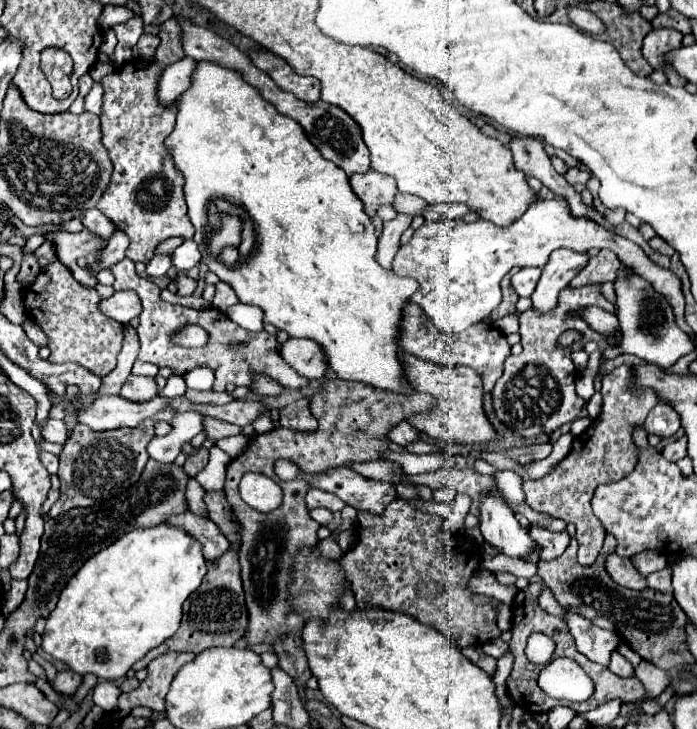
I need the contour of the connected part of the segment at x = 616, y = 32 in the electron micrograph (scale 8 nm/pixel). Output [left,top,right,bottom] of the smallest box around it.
[594,2,652,76]

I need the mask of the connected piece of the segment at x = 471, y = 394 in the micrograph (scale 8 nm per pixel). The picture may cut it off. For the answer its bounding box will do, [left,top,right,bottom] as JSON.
[402,354,498,444]

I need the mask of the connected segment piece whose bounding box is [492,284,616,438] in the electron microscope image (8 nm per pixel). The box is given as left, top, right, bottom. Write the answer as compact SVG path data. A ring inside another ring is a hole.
M588 284L582 288L564 288L558 296L556 308L548 312L540 310L526 310L520 314L520 334L522 334L522 352L518 356L508 356L504 362L504 374L496 382L492 390L494 398L494 408L496 414L502 422L506 422L514 432L526 436L526 438L536 438L540 434L550 434L558 430L562 424L572 422L582 406L584 400L576 396L574 392L574 380L576 380L576 366L570 360L570 354L574 350L580 350L586 342L594 340L600 342L600 334L594 330L588 330L580 318L572 318L572 310L580 310L584 306L600 306L608 312L616 312L616 306L608 302L602 292L600 284ZM566 330L578 330L582 334L582 340L574 342L572 346L560 348L558 338Z

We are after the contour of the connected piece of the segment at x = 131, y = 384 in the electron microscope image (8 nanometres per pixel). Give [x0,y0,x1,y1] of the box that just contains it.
[120,374,158,402]

